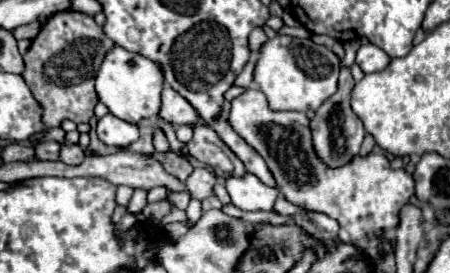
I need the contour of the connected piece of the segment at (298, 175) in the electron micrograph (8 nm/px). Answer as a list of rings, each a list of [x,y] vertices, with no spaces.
[[[246,89],[244,95],[236,97],[232,101],[232,109],[230,109],[230,117],[228,117],[230,125],[234,127],[234,131],[250,145],[254,147],[260,157],[266,161],[270,173],[276,179],[276,187],[278,191],[294,205],[304,207],[308,211],[314,213],[324,213],[332,219],[336,219],[340,223],[342,229],[348,231],[352,241],[360,241],[362,245],[370,247],[374,245],[374,235],[378,229],[386,229],[390,231],[392,227],[398,225],[398,205],[406,205],[408,199],[414,195],[414,179],[404,171],[404,169],[392,169],[390,161],[386,159],[386,155],[382,153],[368,153],[364,157],[356,155],[350,163],[342,165],[342,167],[328,167],[318,153],[314,151],[314,143],[312,143],[312,129],[310,129],[310,119],[304,113],[298,111],[272,111],[268,107],[268,101],[264,97],[264,93],[260,89]]]

